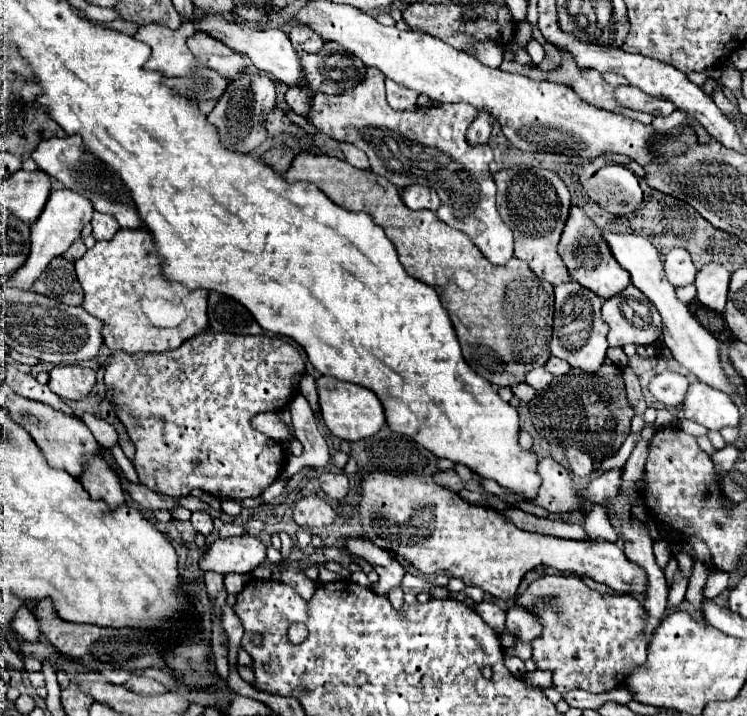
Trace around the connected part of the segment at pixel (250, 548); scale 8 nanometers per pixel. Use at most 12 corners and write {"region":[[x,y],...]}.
{"region":[[255,535],[217,539],[203,571],[251,573],[267,545]]}

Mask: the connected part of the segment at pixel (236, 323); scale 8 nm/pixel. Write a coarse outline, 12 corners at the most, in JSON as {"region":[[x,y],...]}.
{"region":[[209,293],[209,327],[261,335],[261,325],[235,299]]}

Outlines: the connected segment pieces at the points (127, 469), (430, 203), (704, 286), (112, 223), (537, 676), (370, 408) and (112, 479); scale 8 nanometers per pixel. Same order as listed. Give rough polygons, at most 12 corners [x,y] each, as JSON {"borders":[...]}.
{"borders":[[[119,445],[110,450],[125,477],[139,483],[132,462]],[[411,185],[401,199],[413,211],[437,211],[437,193],[425,185]],[[717,263],[695,279],[697,299],[723,313],[731,273]],[[93,213],[93,237],[107,241],[119,231],[115,217]],[[549,671],[525,673],[529,685],[547,689],[551,687]],[[331,377],[317,381],[329,431],[359,441],[385,425],[379,397]],[[91,457],[79,481],[109,509],[125,505],[121,479],[103,457]]]}

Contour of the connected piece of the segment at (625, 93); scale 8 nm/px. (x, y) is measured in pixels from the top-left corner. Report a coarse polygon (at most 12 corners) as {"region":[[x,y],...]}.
{"region":[[617,85],[613,97],[621,107],[663,115],[671,101],[645,95],[631,85]]}

